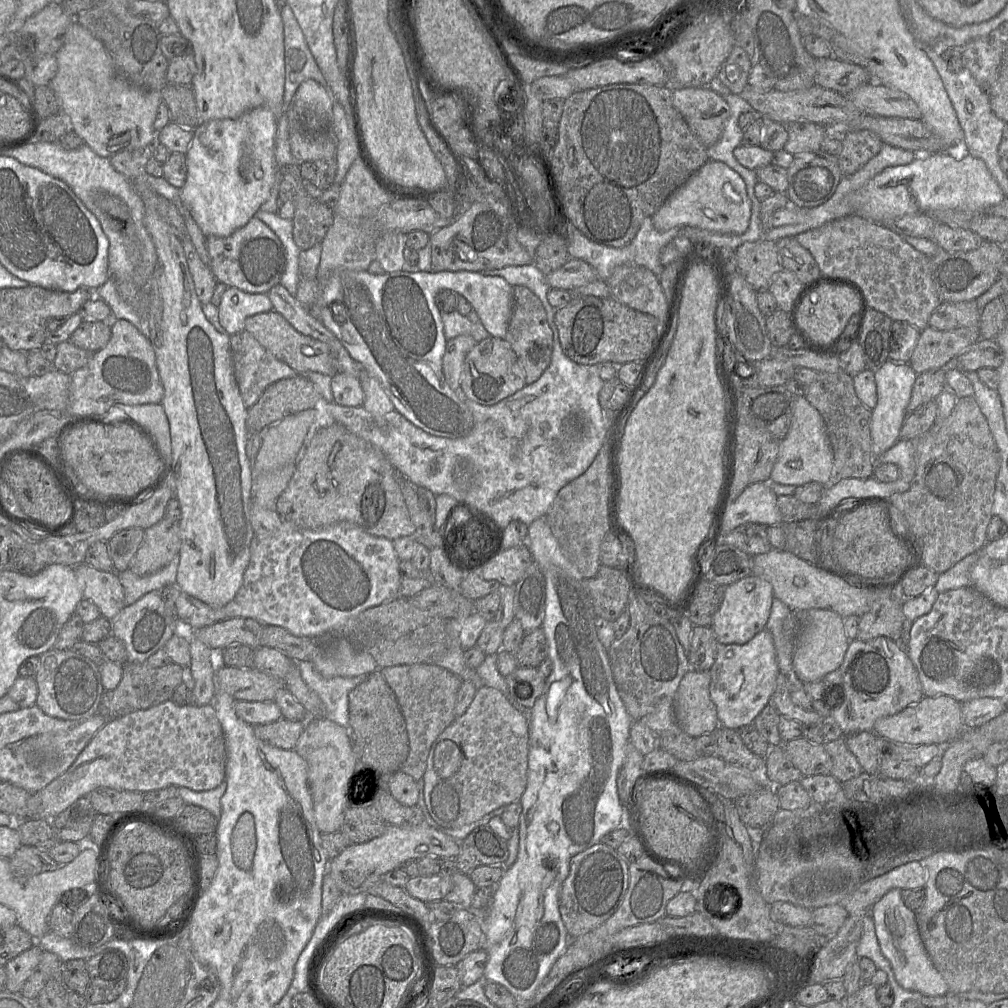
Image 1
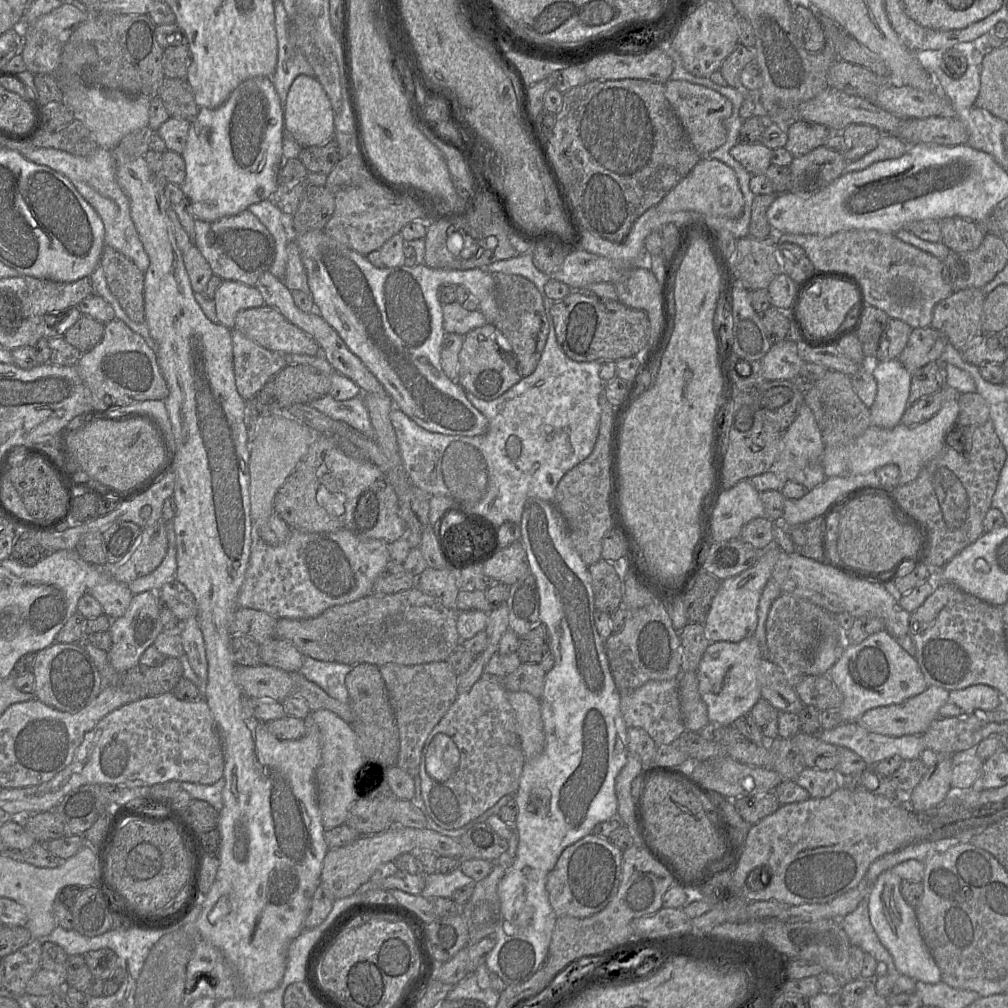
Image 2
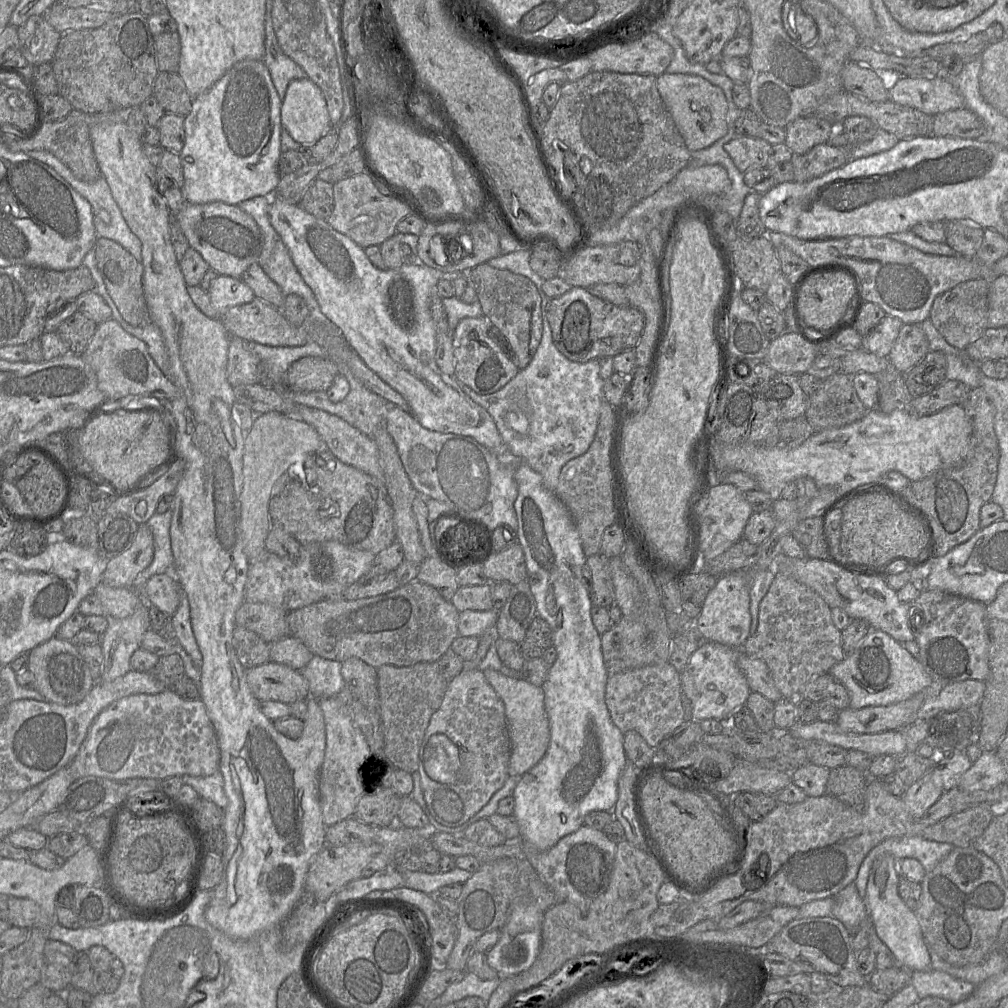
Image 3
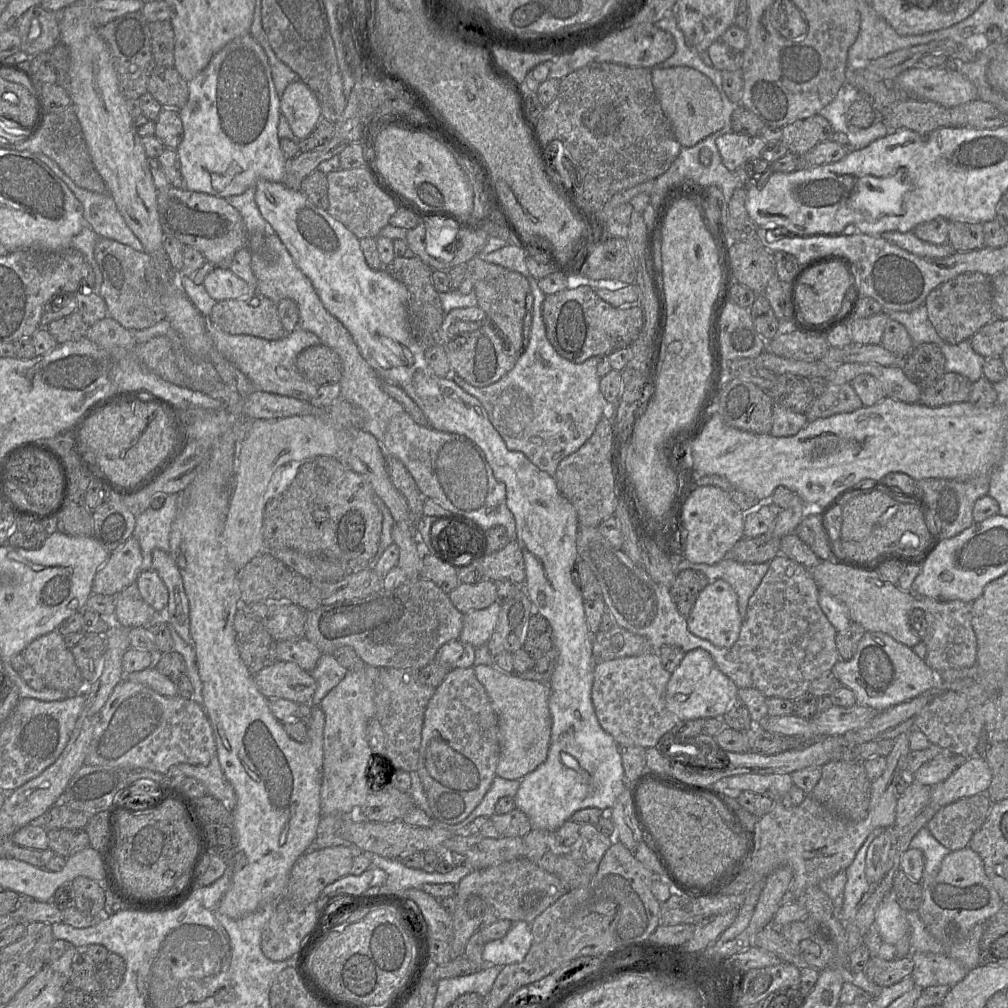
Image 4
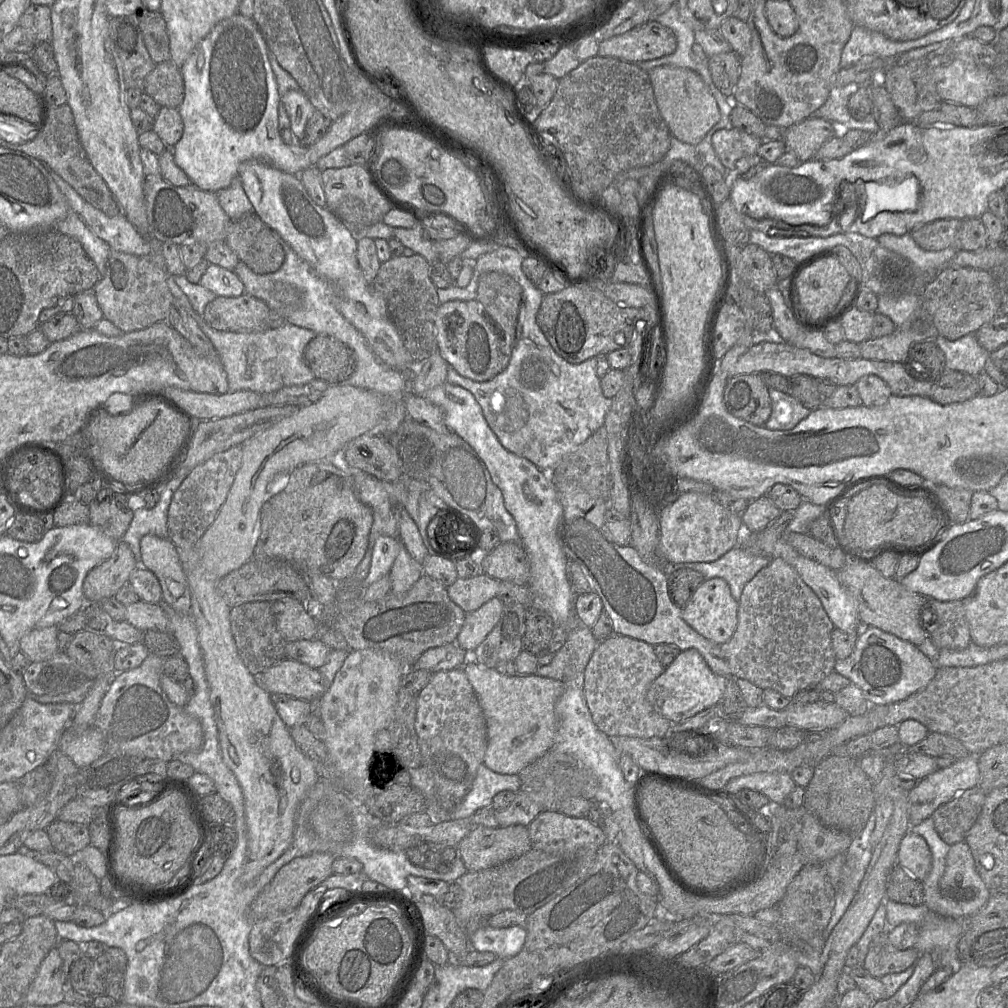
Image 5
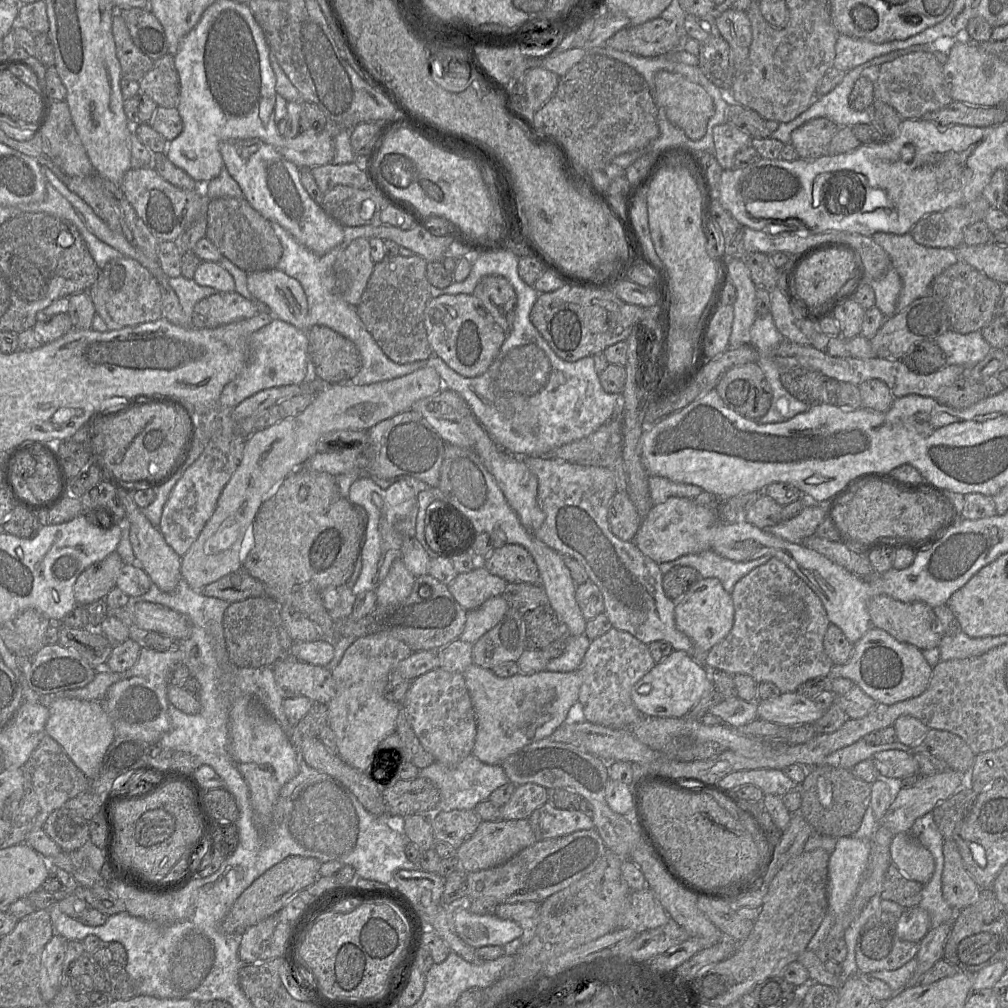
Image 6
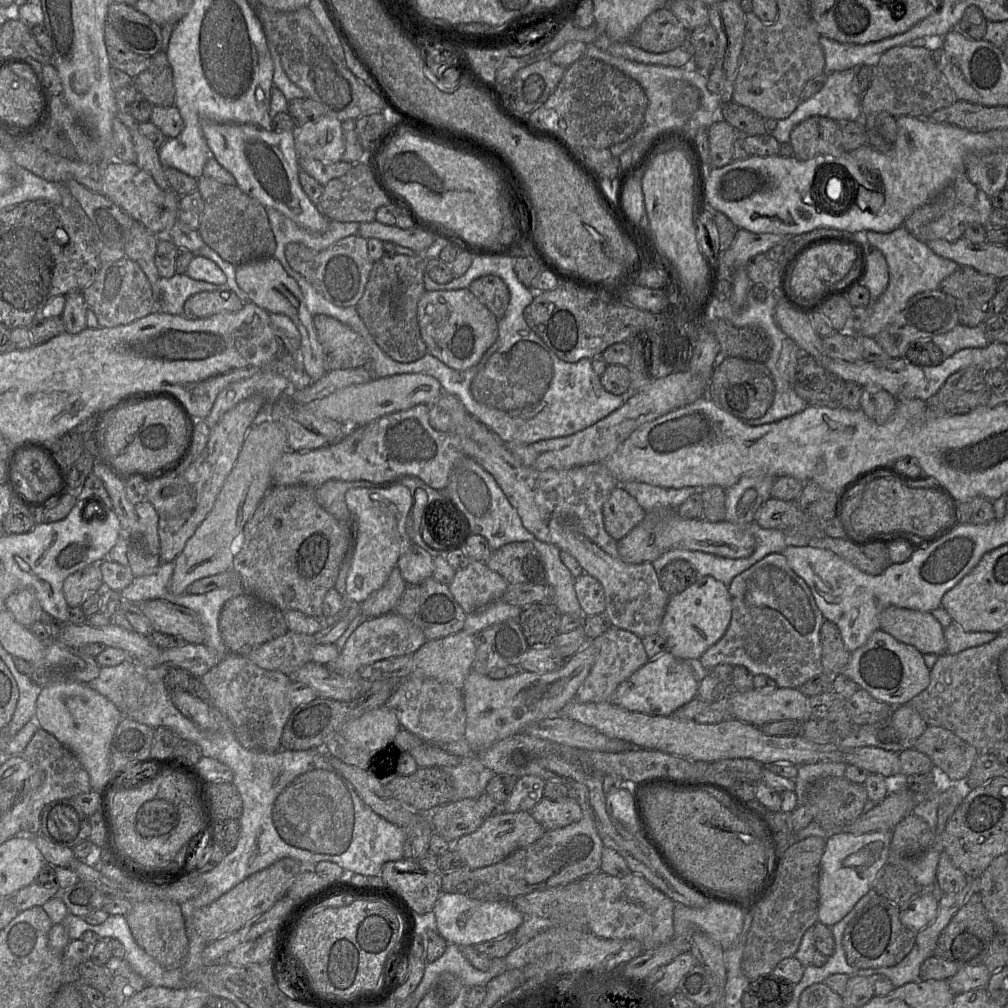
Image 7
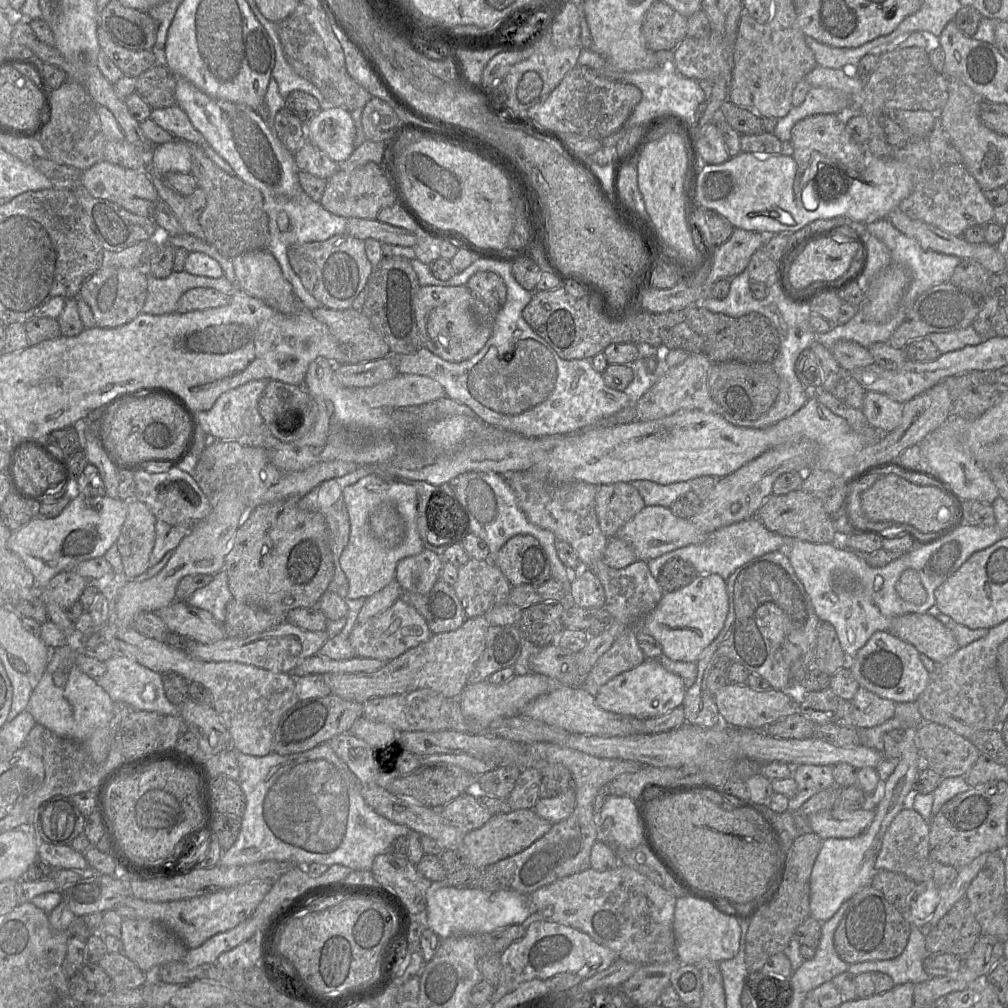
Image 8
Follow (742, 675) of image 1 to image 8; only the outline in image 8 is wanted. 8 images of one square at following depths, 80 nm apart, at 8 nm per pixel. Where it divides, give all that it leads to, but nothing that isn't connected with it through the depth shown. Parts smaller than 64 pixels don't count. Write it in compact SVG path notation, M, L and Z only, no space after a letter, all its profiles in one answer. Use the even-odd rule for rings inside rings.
M646 659L642 664L610 679L594 697L596 704L606 711L646 719L664 715L681 706L686 690L680 676L667 671L656 659Z

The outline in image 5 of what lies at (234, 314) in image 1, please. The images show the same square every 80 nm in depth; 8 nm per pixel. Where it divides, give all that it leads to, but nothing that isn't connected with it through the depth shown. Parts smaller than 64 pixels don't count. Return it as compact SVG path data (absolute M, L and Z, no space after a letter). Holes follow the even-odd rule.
M210 264L199 284L216 296L238 297L245 294L244 285L234 271Z

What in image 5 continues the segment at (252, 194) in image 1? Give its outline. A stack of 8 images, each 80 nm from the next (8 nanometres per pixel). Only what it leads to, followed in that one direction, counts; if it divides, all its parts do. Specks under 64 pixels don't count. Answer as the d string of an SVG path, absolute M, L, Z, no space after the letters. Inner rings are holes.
M236 13L216 24L192 51L180 71L184 79L185 95L178 111L183 120L184 131L171 150L175 163L192 185L217 194L237 177L241 163L252 159L267 162L294 175L299 175L312 166L308 158L309 146L287 145L281 139L278 124L280 95L277 82L269 62L267 43L253 18Z

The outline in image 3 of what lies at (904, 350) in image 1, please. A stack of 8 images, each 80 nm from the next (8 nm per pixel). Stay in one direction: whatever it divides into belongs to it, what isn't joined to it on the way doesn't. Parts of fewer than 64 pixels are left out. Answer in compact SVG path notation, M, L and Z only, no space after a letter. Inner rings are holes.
M886 315L867 335L862 337L862 348L881 357L888 357L903 322Z

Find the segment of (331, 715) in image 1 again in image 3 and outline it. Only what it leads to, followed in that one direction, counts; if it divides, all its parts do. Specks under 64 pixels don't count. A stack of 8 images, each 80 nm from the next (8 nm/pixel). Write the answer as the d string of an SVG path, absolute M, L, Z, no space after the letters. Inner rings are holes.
M313 656L299 671L309 684L311 698L322 700L331 697L345 688L341 674L341 663Z

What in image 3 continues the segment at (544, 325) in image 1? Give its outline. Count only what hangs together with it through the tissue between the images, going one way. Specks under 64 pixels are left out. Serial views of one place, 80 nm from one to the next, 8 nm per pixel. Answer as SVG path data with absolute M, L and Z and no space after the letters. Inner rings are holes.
M488 263L479 264L469 272L462 273L467 277L468 284L473 284L483 315L504 337L518 368L526 368L537 351L543 332L541 297L535 284L523 275L491 267Z

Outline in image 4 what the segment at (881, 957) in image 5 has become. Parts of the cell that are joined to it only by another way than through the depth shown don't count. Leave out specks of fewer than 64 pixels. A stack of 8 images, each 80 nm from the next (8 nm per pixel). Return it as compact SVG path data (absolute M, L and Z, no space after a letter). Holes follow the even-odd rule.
M877 955L871 956L865 973L879 987L892 986L913 973L914 963L911 956L886 961Z

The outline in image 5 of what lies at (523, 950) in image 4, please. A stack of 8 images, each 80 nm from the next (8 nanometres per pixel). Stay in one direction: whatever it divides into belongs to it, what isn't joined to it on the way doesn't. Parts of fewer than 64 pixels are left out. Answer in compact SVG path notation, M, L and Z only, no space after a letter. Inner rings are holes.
M520 926L506 928L481 927L469 936L470 948L481 952L493 952L498 958L517 955L523 948L527 931Z

